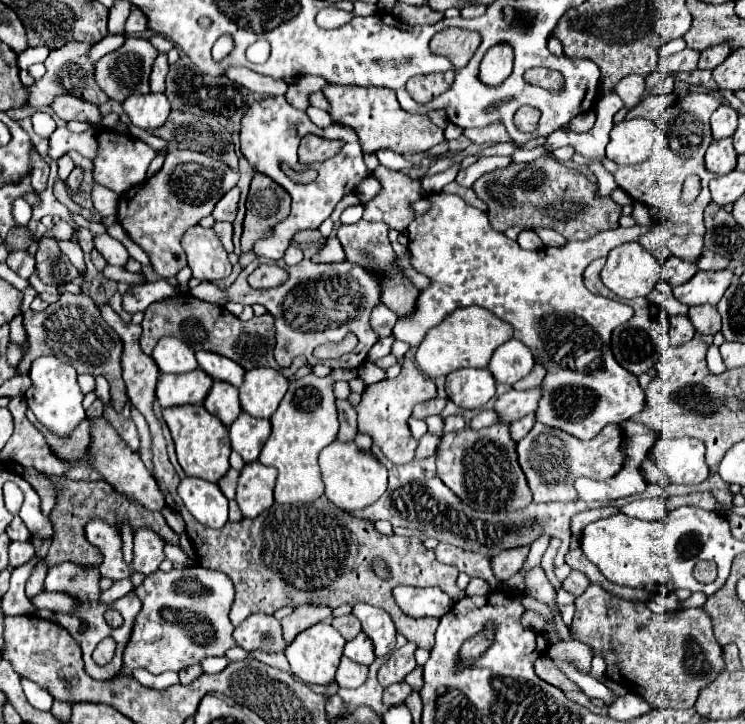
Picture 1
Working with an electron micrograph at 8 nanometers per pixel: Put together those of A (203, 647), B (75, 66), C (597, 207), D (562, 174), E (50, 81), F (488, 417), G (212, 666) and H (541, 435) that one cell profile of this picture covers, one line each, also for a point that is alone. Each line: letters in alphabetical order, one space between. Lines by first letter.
A
B E
C D
F
G
H

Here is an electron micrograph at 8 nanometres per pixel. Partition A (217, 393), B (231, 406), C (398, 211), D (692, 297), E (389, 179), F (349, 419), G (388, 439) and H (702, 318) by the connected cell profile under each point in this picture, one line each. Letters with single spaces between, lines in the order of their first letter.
A B
C E
D
F
G
H

